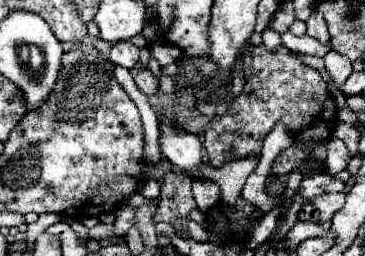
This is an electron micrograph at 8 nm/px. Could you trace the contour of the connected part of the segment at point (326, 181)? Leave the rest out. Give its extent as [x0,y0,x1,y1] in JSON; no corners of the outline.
[300,173,344,199]

